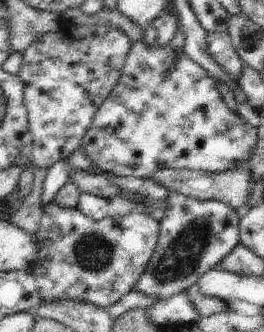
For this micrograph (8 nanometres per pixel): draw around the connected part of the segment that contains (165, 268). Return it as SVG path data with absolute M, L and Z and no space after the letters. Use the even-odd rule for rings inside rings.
M170 191L169 208L159 221L161 229L156 248L146 270L133 290L147 297L166 300L180 293L191 292L197 280L227 255L239 242L239 220L242 211L216 201L199 201Z

